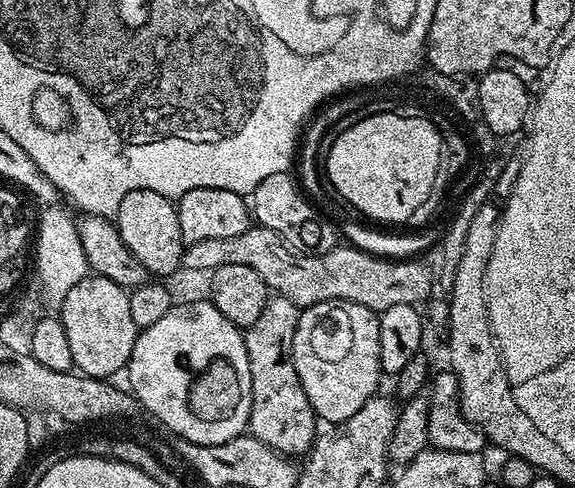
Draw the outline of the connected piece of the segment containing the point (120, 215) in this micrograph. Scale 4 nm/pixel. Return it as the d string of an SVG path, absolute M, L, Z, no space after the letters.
M127 191L119 203L115 224L127 251L135 255L135 259L139 259L154 278L169 279L165 277L182 268L186 244L179 231L177 206L170 198L159 195L159 191Z

